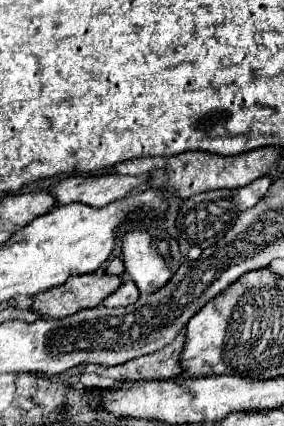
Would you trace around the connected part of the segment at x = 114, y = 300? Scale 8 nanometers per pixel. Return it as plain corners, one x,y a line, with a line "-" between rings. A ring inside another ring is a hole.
125,278
121,288
103,300
103,306
107,306
107,308
121,308
121,306
133,304
137,298
139,298
139,290
137,290
135,282

